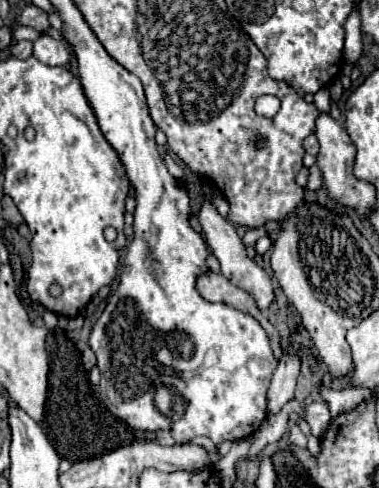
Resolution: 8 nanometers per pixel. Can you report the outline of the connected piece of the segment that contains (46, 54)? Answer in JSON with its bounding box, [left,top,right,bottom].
[34,35,70,65]

